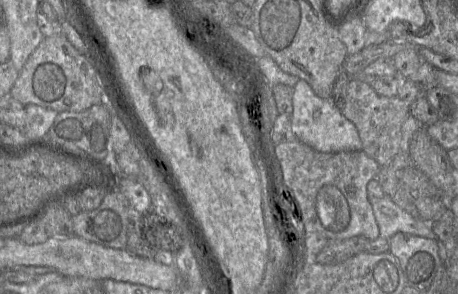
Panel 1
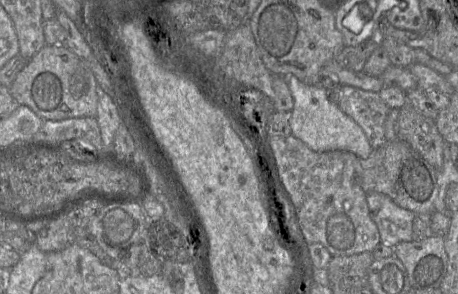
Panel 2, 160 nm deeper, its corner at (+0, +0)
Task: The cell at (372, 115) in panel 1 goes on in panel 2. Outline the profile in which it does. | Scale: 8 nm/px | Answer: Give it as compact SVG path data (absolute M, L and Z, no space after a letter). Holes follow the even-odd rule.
M341 86L338 107L362 128L372 149L386 143L385 121L390 108L378 93Z

